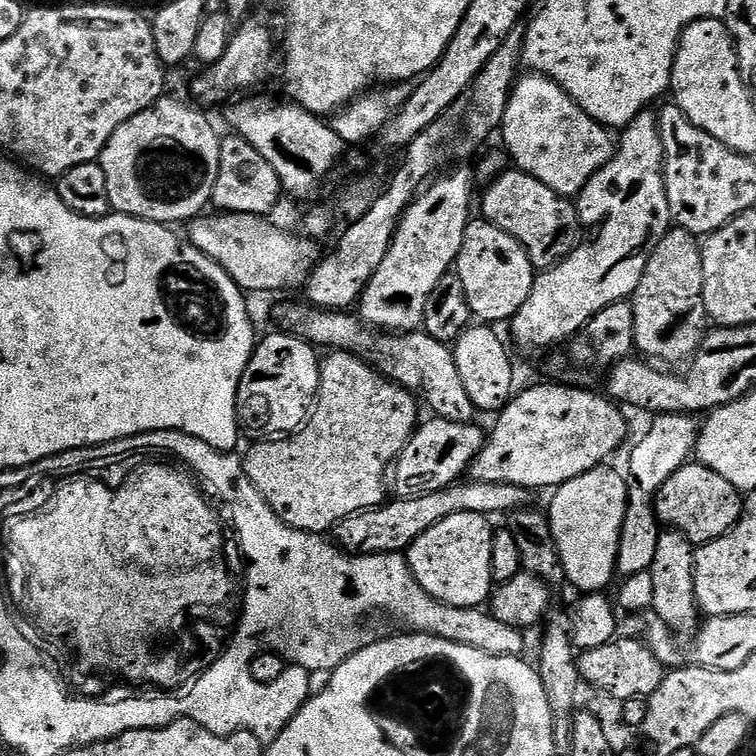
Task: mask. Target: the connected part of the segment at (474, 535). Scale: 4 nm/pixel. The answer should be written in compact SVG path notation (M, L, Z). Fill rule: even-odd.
M450 514L450 518L442 518L438 526L430 526L426 534L422 534L407 550L408 565L418 578L422 590L440 600L443 604L458 606L459 608L481 607L491 597L494 591L492 575L490 574L490 554L492 553L493 525L490 526L489 517L478 514Z

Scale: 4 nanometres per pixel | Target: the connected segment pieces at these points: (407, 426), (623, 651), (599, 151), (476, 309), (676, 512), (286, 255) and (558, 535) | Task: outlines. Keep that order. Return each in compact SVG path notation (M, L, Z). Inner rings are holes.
M329 351L323 357L320 366L320 395L316 398L316 407L312 409L312 415L309 416L307 424L303 428L285 435L283 438L264 438L259 442L253 443L256 445L248 453L243 453L242 456L244 473L248 475L250 482L258 490L258 494L262 494L262 498L266 498L270 510L274 510L274 514L278 514L278 518L282 518L284 524L290 525L294 530L302 530L303 532L331 533L336 524L345 520L346 517L354 515L355 512L364 512L368 508L378 508L385 503L386 497L389 495L387 492L390 492L390 488L389 485L388 488L384 485L384 471L387 468L389 471L395 465L396 459L402 454L402 450L406 446L406 442L412 437L413 432L418 427L416 404L418 405L417 397L413 396L407 388L403 388L400 384L392 383L387 376L380 375L371 364L358 359L349 352Z
M617 638L606 646L598 646L598 650L586 650L578 656L580 665L580 679L585 685L597 688L608 696L613 696L616 702L623 702L630 698L650 697L662 686L666 669L658 658L649 650L643 639L623 640Z
M529 71L524 75L512 89L504 121L498 129L499 135L504 135L503 151L519 171L538 178L538 182L546 182L559 196L579 197L592 175L612 161L618 147L617 137L590 118L558 82L540 72Z
M469 219L454 272L462 282L462 290L466 290L466 302L470 302L470 310L477 321L511 321L522 302L530 298L534 269L526 250L517 240L510 238L506 230L498 230L498 226L489 220Z
M699 462L686 463L670 474L654 503L661 525L680 532L694 546L708 544L731 532L744 512L742 493L730 486L722 474L714 474L714 470Z
M229 212L227 214L212 214L208 216L201 214L187 225L187 239L206 258L218 262L230 274L232 284L242 289L246 294L252 292L280 292L283 288L296 288L307 285L308 277L316 269L317 264L322 259L319 243L310 239L307 235L291 236L288 232L283 232L276 224L267 224L267 219L255 216L254 214L242 214L241 212Z
M601 466L594 470L586 470L578 478L570 478L551 493L552 505L546 508L550 526L554 530L554 542L558 546L560 561L564 567L564 579L573 584L580 594L600 594L617 575L616 559L620 545L620 531L624 515L628 509L628 481L625 473L616 468Z

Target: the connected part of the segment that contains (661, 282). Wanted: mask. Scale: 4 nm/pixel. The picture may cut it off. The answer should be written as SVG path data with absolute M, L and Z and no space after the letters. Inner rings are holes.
M679 226L669 228L662 242L658 242L646 274L642 274L642 282L638 282L638 290L630 298L634 310L634 348L641 357L687 361L700 351L710 324L706 306L701 302L704 295L701 247L697 237Z

